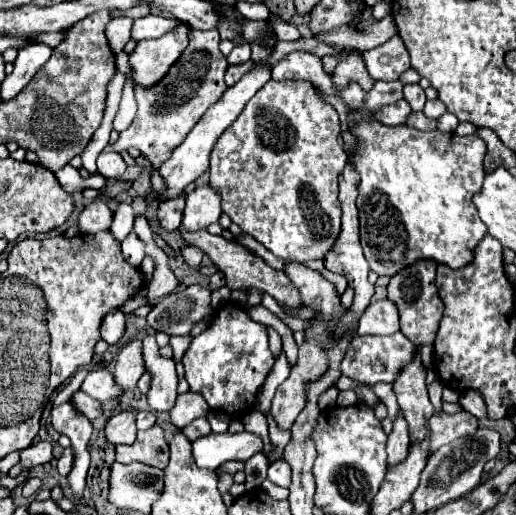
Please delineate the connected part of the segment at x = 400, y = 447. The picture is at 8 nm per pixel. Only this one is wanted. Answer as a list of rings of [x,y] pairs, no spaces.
[[[402,410],[398,412],[398,416],[394,418],[394,428],[388,436],[388,466],[402,462],[408,456],[408,444],[410,444],[410,432],[408,432],[408,422],[402,414]]]

